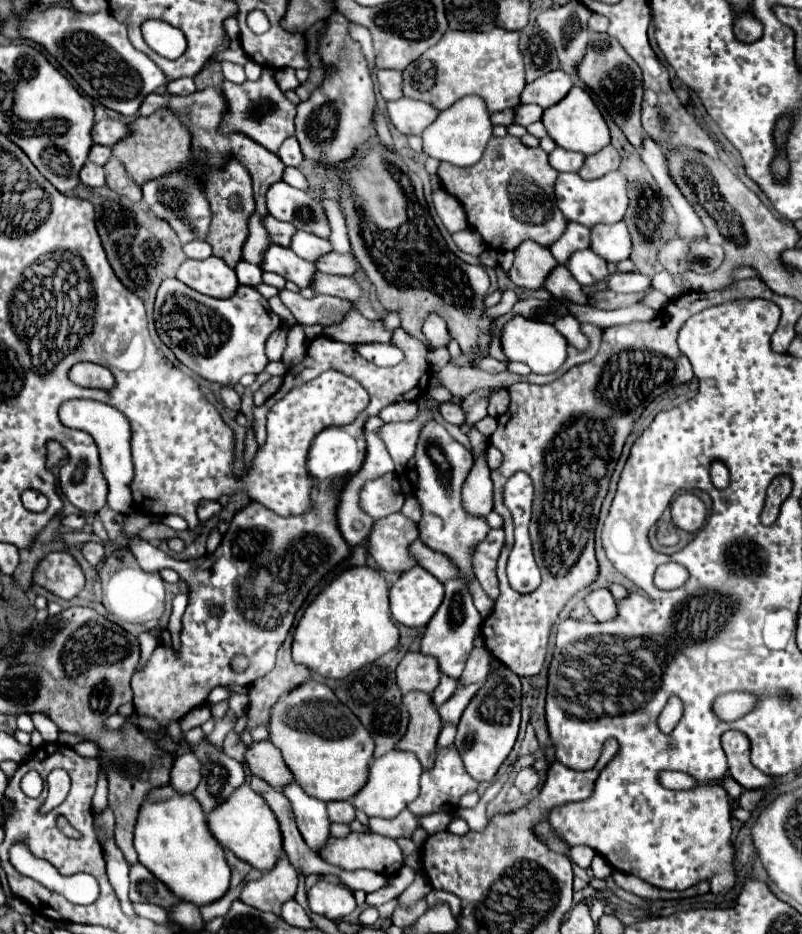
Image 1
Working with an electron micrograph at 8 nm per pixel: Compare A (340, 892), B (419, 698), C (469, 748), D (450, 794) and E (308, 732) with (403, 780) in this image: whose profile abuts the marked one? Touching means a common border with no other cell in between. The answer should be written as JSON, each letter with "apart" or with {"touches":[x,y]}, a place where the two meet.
{"A":"apart","B":{"touches":[414,754]},"C":"apart","D":{"touches":[418,791]},"E":{"touches":[366,781]}}

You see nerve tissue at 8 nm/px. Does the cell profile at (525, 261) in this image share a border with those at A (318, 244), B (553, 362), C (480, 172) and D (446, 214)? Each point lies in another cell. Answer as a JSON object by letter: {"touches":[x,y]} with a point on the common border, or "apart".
{"A":"apart","B":"apart","C":{"touches":[533,241]},"D":"apart"}

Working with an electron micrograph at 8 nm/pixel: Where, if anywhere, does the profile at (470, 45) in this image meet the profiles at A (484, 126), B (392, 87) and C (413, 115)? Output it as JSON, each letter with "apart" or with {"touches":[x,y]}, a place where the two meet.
{"A":{"touches":[468,95]},"B":{"touches":[402,82]},"C":{"touches":[422,100]}}

